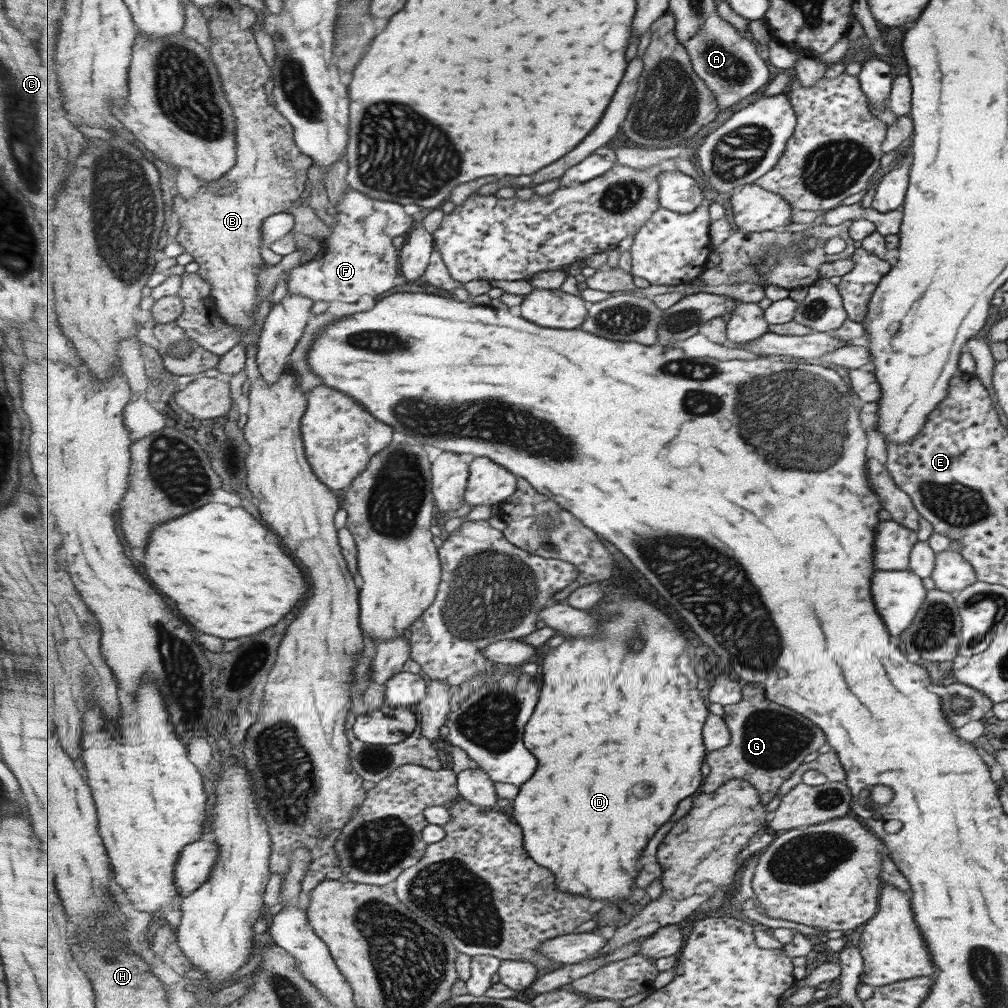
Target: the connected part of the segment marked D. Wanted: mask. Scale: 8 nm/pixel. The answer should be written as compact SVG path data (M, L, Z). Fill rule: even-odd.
M609 594L596 608L602 618L601 630L605 630L605 634L601 634L601 638L595 640L593 637L589 640L575 637L564 640L560 645L551 649L542 660L541 702L537 704L537 714L533 714L533 722L529 722L527 732L525 732L525 746L529 746L529 750L533 750L533 754L537 754L539 768L537 768L537 774L527 784L521 786L521 794L517 796L517 800L514 800L508 810L513 821L519 822L518 825L525 828L523 830L525 848L531 858L554 872L557 887L566 893L585 895L592 899L601 898L606 902L617 903L623 899L632 900L631 886L633 883L636 884L633 880L637 880L641 876L640 870L637 868L639 866L637 860L639 860L643 848L649 844L649 840L655 836L655 832L665 822L669 822L669 818L675 814L679 802L693 796L695 792L698 793L703 784L701 766L703 766L703 762L706 762L705 756L707 756L707 752L705 752L707 747L703 742L703 726L708 721L710 714L707 704L701 696L701 690L699 690L699 676L693 666L689 640L683 636L683 632L679 632L675 622L665 612L661 612L655 604L651 604L645 598L635 596L635 594L620 594L617 600L613 600L613 596ZM635 634L641 634L641 638L645 640L645 648L641 652L629 650L629 638ZM609 736L625 736L627 740L635 740L633 742L635 746L623 748L625 752L619 752L619 748L617 748L617 752L615 752L609 748L609 740L607 740Z

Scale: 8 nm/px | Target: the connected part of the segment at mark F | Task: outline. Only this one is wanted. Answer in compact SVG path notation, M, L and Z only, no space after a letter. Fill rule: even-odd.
M351 186L339 201L336 210L338 211L334 216L336 226L331 229L331 236L326 241L321 241L319 252L310 261L292 267L282 276L287 278L288 292L305 295L305 297L313 299L314 302L354 303L361 300L361 296L376 297L395 288L401 268L399 268L399 248L393 246L393 240L397 236L407 237L407 232L413 226L413 216L407 215L405 206L400 202L377 200Z

